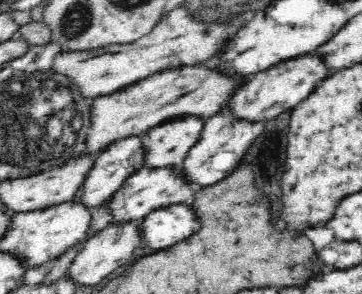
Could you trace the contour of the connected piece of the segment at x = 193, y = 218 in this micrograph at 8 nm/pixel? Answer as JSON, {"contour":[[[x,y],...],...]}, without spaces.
{"contour":[[[192,203],[171,204],[142,219],[143,241],[148,252],[174,246],[203,228],[200,213]]]}

